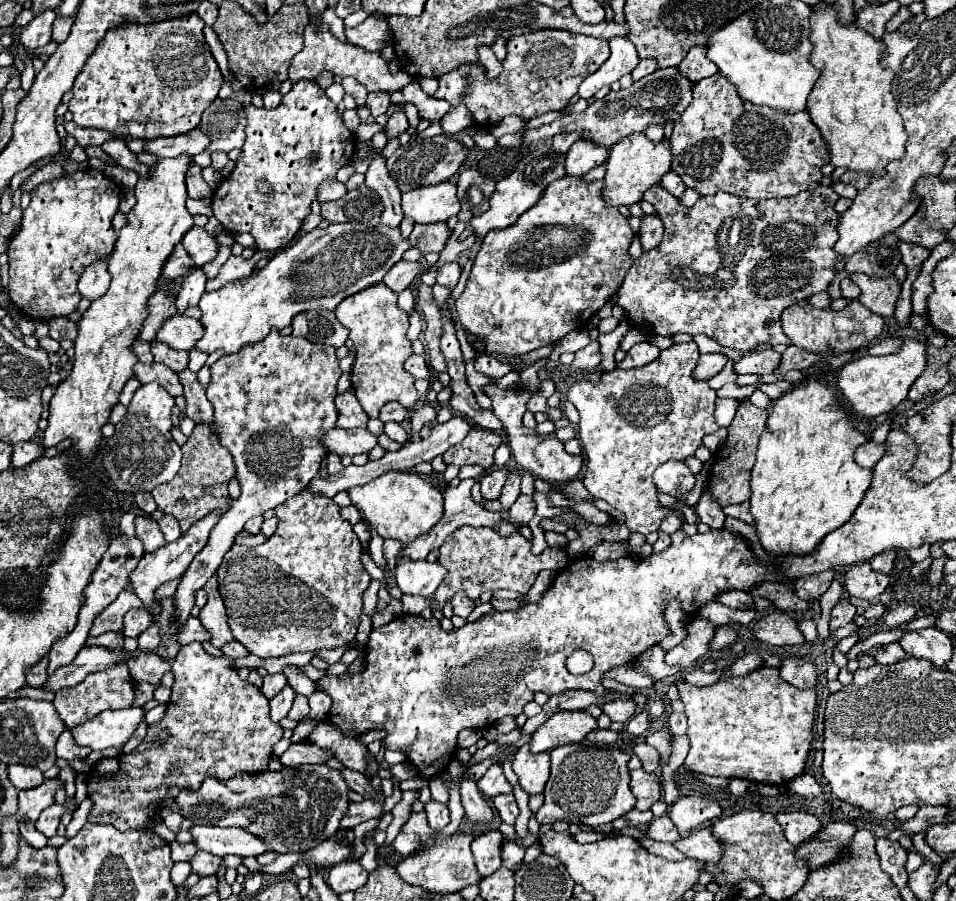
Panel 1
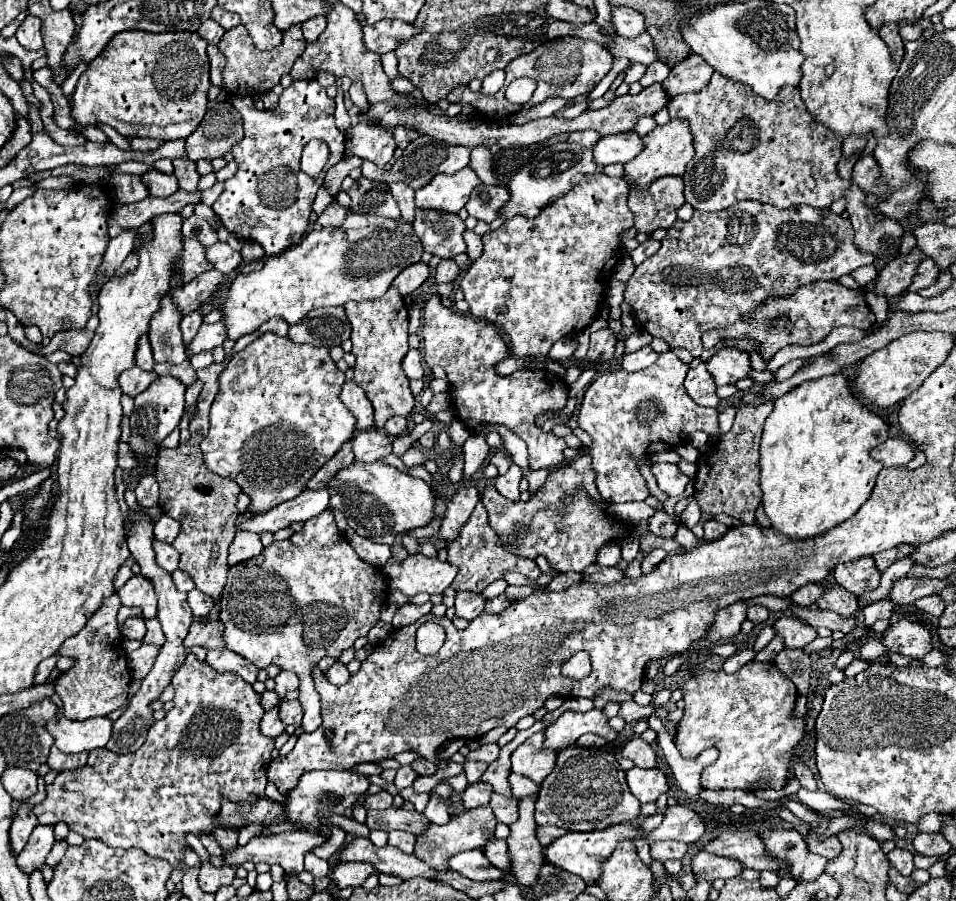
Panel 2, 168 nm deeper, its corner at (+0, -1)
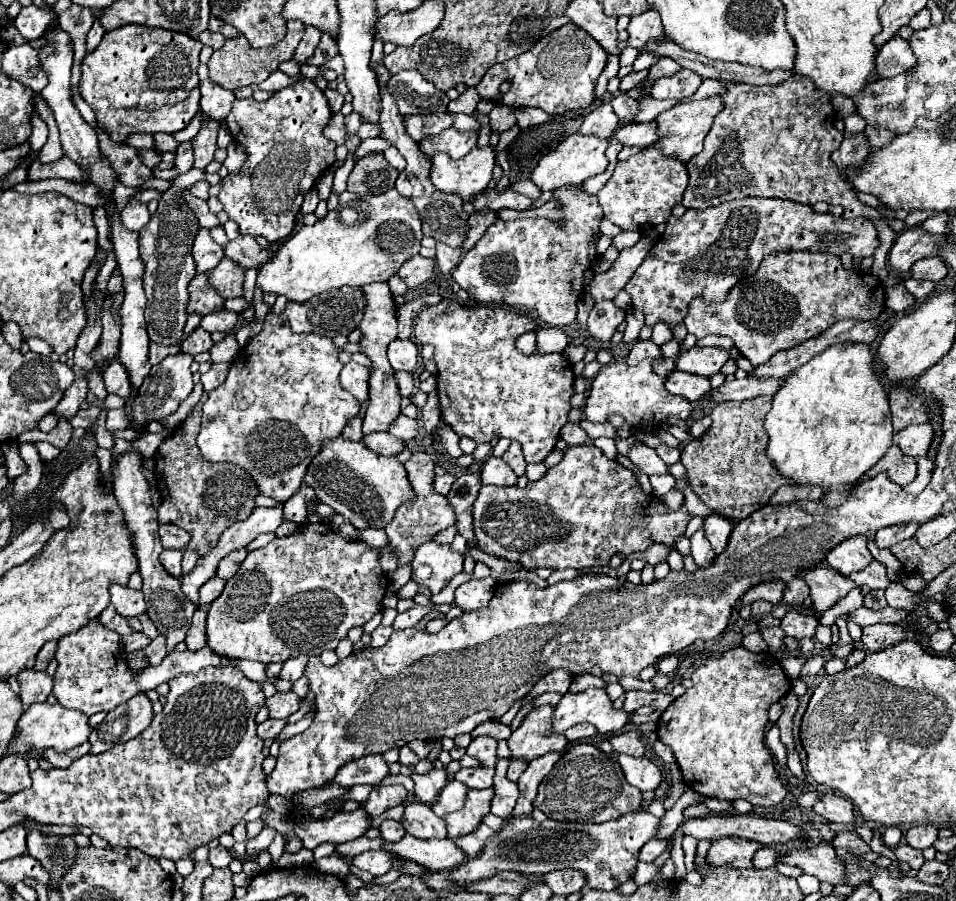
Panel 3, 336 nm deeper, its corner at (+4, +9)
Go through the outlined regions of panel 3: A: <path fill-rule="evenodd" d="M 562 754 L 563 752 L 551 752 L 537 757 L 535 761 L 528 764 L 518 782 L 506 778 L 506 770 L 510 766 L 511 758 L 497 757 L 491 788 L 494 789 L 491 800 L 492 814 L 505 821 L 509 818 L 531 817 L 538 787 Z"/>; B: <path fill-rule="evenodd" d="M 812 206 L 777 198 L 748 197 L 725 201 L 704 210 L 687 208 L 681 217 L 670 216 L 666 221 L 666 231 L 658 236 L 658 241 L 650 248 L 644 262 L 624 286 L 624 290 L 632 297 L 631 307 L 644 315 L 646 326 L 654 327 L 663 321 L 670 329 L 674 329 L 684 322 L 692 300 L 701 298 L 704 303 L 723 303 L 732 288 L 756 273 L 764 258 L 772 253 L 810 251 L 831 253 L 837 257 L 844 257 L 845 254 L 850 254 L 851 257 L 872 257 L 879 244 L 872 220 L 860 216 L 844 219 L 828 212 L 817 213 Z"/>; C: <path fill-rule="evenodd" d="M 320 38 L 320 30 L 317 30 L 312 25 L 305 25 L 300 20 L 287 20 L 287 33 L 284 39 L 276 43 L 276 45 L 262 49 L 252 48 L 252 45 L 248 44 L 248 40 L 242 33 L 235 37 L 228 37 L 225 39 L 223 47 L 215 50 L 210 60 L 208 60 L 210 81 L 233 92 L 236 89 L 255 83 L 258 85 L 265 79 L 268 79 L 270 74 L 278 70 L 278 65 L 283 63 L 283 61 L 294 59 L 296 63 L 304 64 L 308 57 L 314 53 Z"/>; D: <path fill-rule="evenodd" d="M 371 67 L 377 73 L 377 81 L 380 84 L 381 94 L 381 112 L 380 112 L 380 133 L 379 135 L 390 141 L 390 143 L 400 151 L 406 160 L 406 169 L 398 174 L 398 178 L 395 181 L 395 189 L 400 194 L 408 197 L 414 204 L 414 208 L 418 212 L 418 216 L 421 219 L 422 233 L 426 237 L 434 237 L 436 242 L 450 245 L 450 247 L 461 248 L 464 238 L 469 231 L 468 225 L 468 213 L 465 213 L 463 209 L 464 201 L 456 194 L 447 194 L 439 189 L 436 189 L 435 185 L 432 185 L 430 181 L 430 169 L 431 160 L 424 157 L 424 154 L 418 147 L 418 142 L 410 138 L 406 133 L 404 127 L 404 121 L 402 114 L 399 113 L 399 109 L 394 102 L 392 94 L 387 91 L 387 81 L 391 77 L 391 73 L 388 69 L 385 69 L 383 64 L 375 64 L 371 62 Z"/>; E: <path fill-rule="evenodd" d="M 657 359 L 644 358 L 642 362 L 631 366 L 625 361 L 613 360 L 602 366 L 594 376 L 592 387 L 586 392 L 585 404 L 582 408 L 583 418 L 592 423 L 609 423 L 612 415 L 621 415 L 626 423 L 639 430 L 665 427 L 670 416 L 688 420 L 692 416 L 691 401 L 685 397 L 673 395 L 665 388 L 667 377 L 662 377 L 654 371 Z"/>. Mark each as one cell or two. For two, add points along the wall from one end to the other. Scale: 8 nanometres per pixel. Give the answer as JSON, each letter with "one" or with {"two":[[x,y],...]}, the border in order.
{"A":{"two":[[517,782],[518,795],[510,815],[511,817]]},"B":"one","C":{"two":[[305,25],[303,34],[292,53],[292,58]]},"D":"one","E":"one"}

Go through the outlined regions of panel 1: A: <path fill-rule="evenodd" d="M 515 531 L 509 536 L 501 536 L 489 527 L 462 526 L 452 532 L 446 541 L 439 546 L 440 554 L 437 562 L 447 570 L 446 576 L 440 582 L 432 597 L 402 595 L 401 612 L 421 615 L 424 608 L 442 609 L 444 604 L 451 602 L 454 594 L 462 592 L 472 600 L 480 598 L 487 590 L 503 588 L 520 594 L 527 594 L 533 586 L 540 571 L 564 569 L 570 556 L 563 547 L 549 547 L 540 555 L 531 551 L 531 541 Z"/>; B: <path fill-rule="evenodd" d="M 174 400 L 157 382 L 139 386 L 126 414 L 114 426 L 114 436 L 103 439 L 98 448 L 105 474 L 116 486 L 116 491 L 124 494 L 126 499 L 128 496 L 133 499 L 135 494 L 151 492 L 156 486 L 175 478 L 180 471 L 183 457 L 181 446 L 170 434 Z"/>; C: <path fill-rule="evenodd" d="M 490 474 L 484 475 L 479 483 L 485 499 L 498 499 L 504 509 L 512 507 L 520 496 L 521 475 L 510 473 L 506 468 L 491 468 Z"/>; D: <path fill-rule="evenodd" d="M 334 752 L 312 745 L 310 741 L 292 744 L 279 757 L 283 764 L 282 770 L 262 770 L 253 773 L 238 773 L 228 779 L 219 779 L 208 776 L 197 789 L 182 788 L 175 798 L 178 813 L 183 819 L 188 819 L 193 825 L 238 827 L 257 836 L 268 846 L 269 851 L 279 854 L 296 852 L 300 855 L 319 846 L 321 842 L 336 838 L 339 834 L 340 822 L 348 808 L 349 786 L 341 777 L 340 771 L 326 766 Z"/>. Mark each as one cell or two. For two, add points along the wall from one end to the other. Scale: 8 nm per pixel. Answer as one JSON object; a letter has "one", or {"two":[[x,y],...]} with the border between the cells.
{"A":"one","B":"one","C":{"two":[[510,473],[501,487],[498,498]]},"D":{"two":[[324,764],[303,763],[297,766],[283,766]]}}

